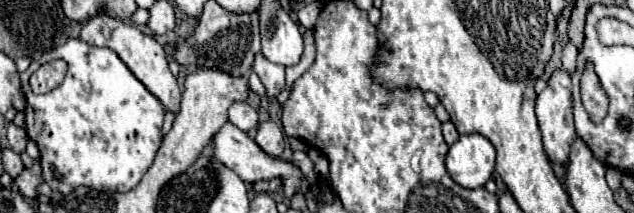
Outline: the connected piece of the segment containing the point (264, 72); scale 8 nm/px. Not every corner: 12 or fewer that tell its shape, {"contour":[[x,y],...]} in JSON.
{"contour":[[259,53],[253,71],[269,101],[285,89],[285,67]]}

